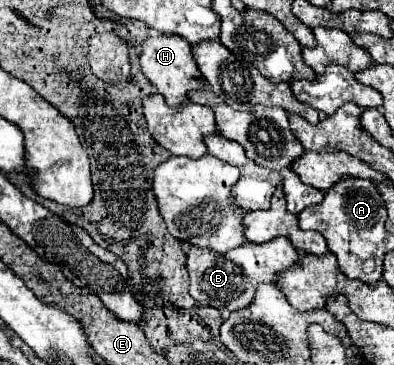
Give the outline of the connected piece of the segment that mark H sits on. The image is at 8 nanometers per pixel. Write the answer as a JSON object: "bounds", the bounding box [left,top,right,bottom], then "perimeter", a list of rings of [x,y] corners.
{"bounds":[139,34,205,106],"perimeter":[[[157,34],[157,36],[147,36],[145,42],[141,44],[141,54],[139,54],[139,64],[147,80],[157,88],[159,94],[165,96],[165,102],[171,106],[179,106],[187,100],[187,92],[199,90],[205,84],[205,78],[201,76],[199,68],[195,66],[193,54],[191,54],[191,44],[179,36],[167,36],[167,34]]]}

